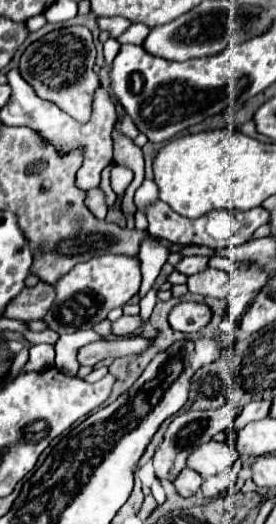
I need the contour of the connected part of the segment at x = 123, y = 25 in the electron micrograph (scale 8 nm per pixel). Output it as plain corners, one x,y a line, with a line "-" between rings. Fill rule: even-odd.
116,16
116,18
98,18
96,24
98,24
100,32
106,30
110,34
110,38
118,38
130,26
130,22
126,18
120,18
120,16

